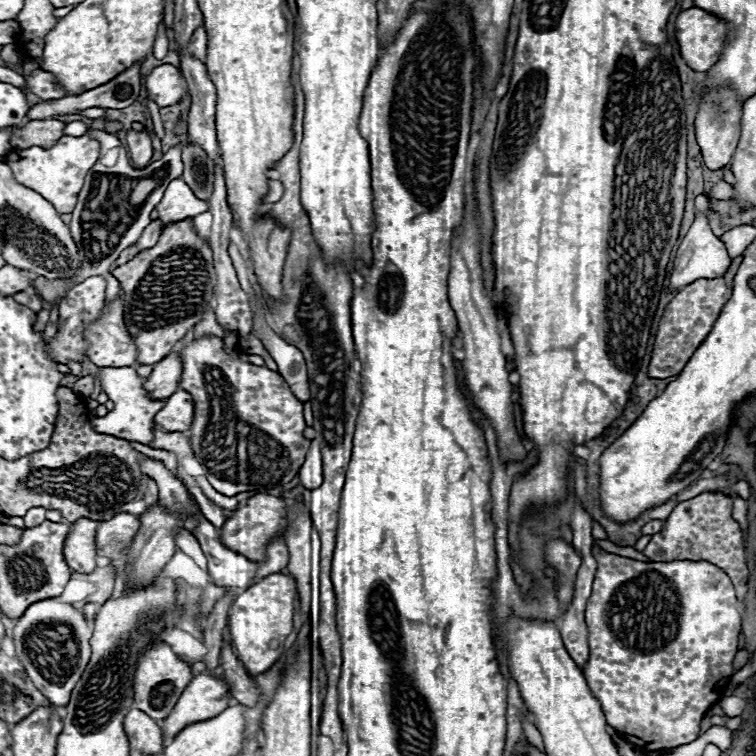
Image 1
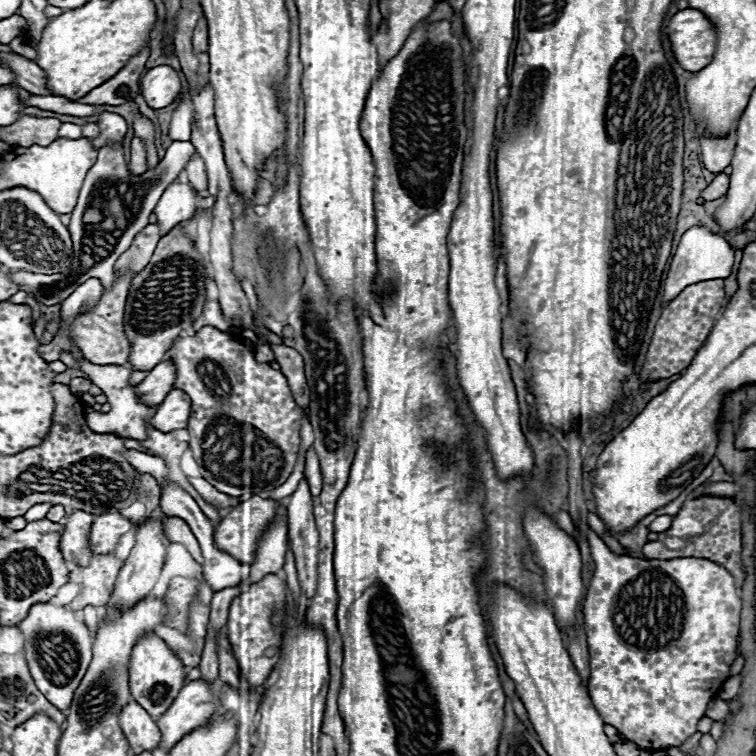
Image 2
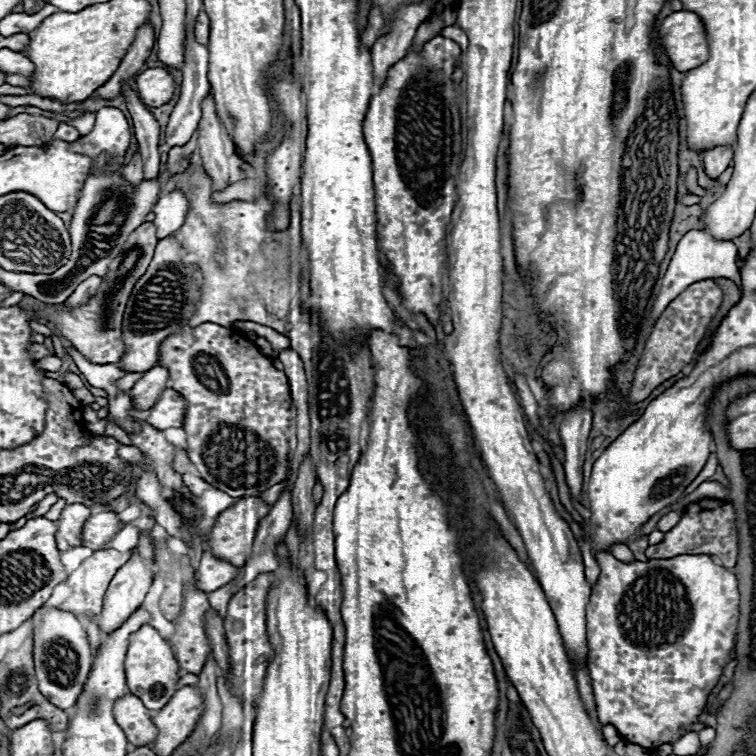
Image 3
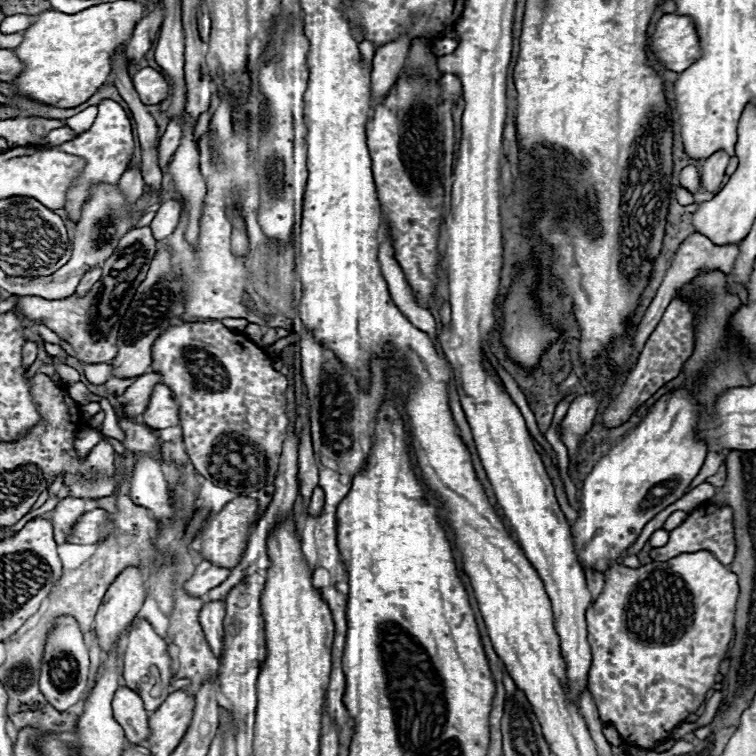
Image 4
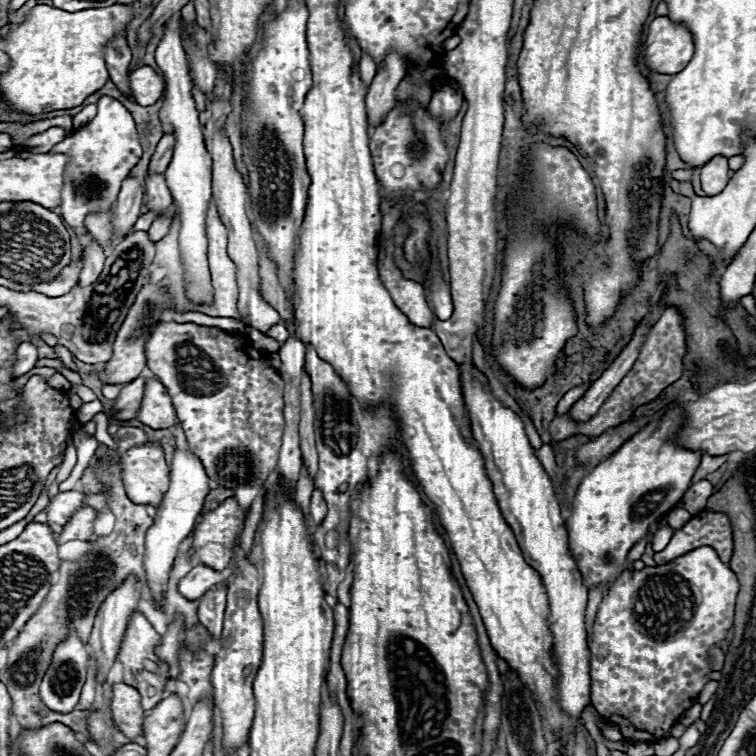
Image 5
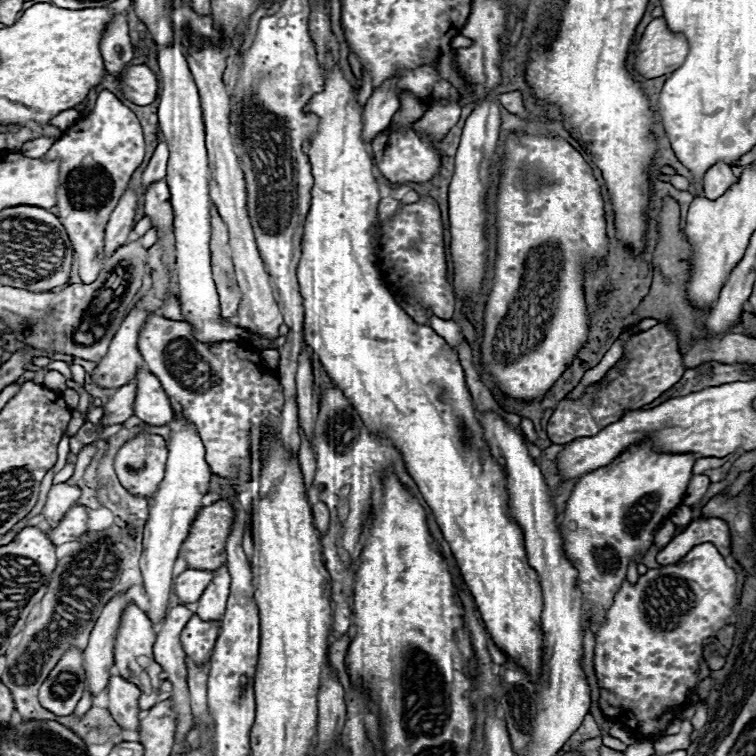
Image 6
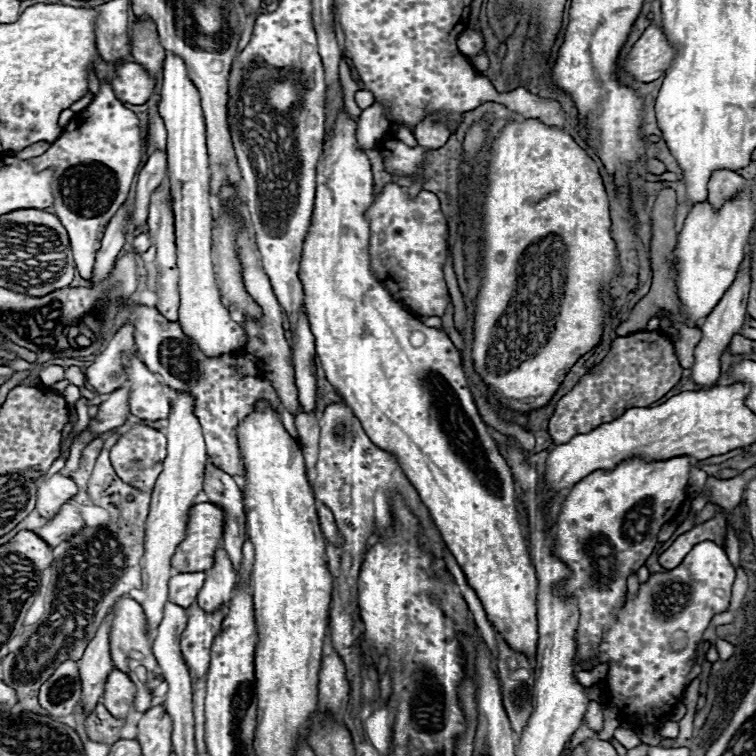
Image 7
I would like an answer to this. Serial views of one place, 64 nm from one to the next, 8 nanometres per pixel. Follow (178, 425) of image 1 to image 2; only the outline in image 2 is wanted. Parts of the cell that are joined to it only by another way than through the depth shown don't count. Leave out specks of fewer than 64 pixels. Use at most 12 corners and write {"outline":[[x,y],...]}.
{"outline":[[172,388],[150,424],[162,432],[186,428],[190,400]]}

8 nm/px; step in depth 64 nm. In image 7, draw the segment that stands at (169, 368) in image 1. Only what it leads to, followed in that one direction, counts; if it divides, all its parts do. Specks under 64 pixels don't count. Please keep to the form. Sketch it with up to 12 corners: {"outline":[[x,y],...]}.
{"outline":[[128,388],[114,390],[98,406],[88,432],[94,438],[128,418]]}

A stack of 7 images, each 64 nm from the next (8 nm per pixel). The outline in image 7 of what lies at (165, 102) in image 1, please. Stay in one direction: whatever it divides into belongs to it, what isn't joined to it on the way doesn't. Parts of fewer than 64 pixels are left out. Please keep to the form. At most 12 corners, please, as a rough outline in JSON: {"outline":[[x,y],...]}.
{"outline":[[118,62],[112,90],[120,102],[144,104],[154,80],[134,62]]}

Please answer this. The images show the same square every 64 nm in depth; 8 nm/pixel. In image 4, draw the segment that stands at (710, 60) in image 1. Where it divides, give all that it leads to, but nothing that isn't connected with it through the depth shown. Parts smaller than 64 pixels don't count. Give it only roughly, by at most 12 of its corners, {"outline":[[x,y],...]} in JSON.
{"outline":[[666,14],[650,50],[656,62],[684,72],[702,54],[692,20]]}

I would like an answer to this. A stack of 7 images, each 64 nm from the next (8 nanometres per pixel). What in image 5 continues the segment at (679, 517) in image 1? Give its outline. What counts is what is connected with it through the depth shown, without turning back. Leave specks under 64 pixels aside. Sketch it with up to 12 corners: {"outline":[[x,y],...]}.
{"outline":[[702,510],[654,554],[668,564],[712,546],[732,556],[732,528],[724,514]]}

